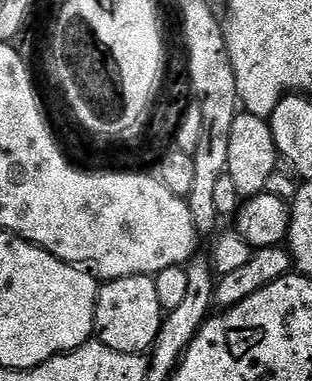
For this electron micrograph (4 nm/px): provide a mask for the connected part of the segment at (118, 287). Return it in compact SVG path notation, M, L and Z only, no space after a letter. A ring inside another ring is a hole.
M154 276L103 281L95 300L94 336L105 347L122 353L146 354L163 326L165 311L157 300Z

